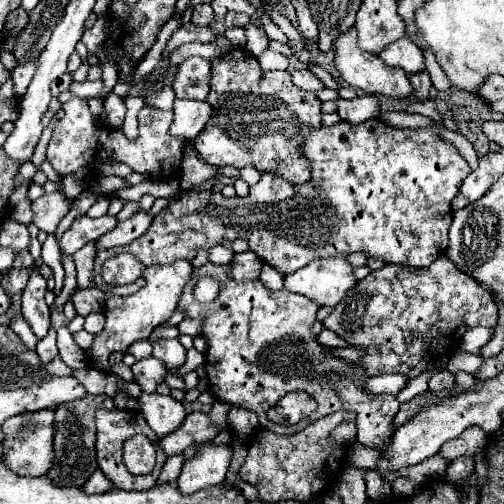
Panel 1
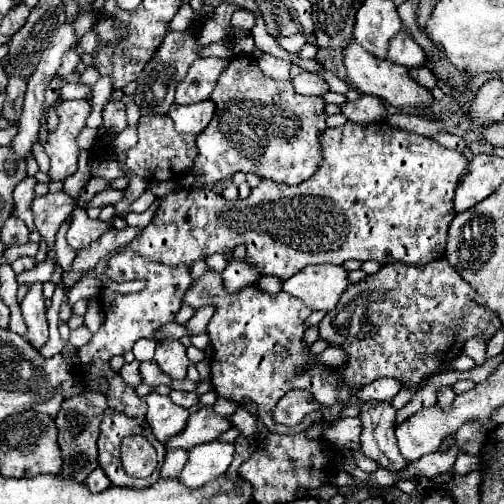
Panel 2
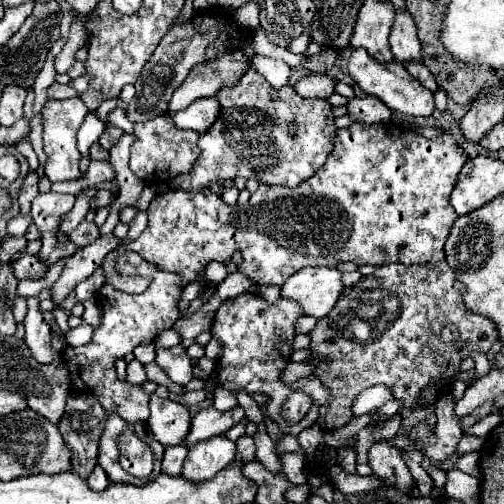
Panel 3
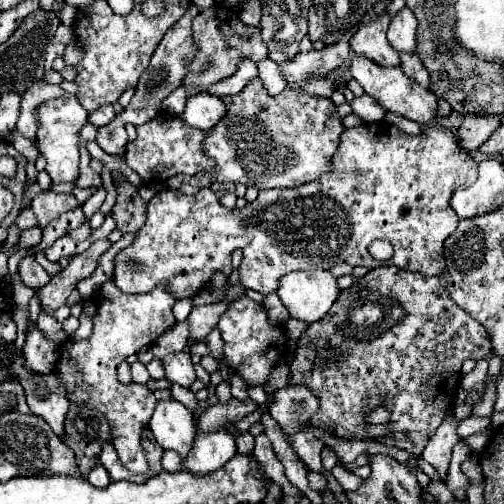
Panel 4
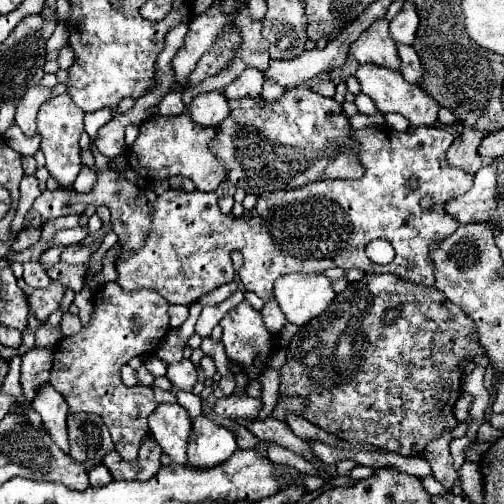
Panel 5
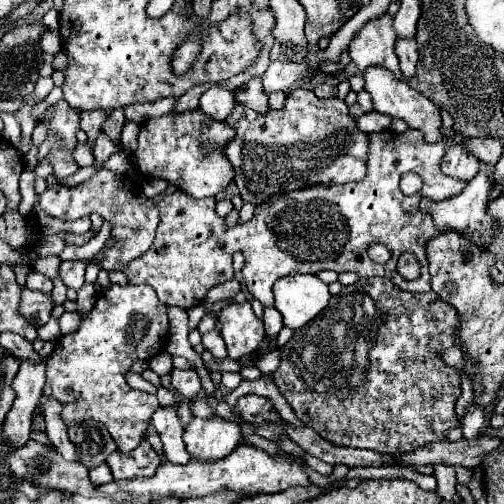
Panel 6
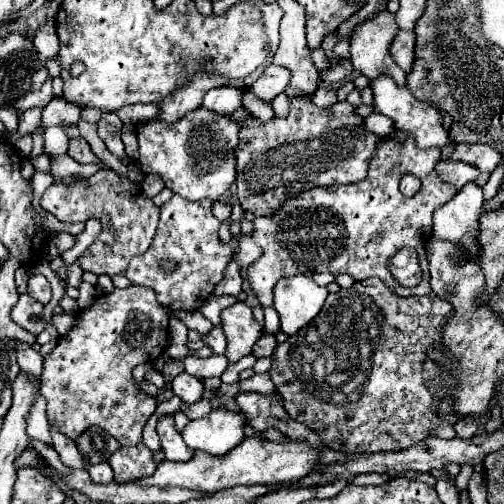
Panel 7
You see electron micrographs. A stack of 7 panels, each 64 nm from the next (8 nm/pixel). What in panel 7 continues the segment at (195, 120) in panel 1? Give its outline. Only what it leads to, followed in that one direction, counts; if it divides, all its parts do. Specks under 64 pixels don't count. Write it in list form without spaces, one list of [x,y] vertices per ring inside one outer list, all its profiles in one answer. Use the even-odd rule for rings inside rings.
[[[222,86],[222,88],[214,88],[204,96],[204,108],[212,110],[212,112],[220,112],[220,114],[232,114],[234,110],[238,110],[242,106],[242,96],[244,92],[232,86]]]

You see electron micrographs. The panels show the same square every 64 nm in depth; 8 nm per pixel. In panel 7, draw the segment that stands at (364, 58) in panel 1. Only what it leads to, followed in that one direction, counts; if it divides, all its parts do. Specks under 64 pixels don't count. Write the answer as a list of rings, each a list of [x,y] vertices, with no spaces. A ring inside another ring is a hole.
[[[380,76],[380,78],[372,80],[370,86],[374,90],[374,112],[388,116],[398,130],[406,132],[408,136],[412,136],[416,140],[416,146],[420,146],[420,148],[434,148],[434,146],[444,148],[450,142],[450,136],[442,126],[440,112],[436,108],[428,106],[426,102],[416,100],[406,86],[398,88],[394,84],[394,80],[388,76]]]

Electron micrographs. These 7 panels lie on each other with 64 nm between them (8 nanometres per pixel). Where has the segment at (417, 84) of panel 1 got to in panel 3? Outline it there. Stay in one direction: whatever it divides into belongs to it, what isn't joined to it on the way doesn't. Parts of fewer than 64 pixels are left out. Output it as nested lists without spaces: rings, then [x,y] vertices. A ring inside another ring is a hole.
[[[408,62],[406,64],[406,70],[412,78],[416,78],[424,88],[428,88],[430,92],[436,92],[438,90],[438,84],[434,80],[434,76],[430,74],[430,70],[422,64],[422,62]]]

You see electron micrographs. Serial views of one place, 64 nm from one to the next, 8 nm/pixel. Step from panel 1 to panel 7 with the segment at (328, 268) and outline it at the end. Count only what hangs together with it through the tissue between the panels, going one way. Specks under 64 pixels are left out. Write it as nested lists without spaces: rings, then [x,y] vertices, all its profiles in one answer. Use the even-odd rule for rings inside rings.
[[[304,274],[280,280],[276,284],[276,300],[272,304],[280,316],[280,330],[288,336],[296,334],[322,310],[326,296],[328,290]]]

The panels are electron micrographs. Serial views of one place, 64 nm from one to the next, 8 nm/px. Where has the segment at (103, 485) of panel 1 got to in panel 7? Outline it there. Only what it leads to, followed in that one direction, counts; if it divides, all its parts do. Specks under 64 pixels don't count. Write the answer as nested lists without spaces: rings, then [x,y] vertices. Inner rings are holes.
[[[100,462],[96,466],[88,466],[88,474],[90,474],[92,482],[100,482],[100,484],[112,482],[112,468],[110,468],[108,462]]]

